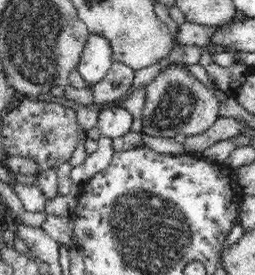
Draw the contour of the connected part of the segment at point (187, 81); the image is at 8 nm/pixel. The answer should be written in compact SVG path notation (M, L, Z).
M170 65L162 68L145 89L145 105L140 116L141 133L144 135L156 138L174 138L176 134L194 136L208 130L219 117L220 101L214 95L214 90L183 66Z

